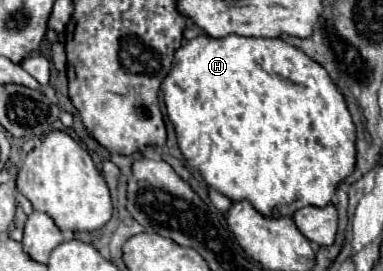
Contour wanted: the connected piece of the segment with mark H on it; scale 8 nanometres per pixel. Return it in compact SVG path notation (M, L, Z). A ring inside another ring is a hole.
M202 33L174 51L172 69L166 75L166 79L162 81L162 93L164 93L168 117L176 129L176 137L178 137L178 145L180 145L182 155L186 159L200 161L198 169L210 187L214 187L222 195L230 197L232 201L240 201L240 199L250 201L254 205L254 209L266 217L282 215L284 203L292 201L294 197L300 197L300 201L298 201L300 205L314 205L314 207L328 205L334 191L336 191L336 185L354 171L356 129L354 129L354 123L352 123L352 117L350 117L350 111L346 107L342 93L338 91L338 87L334 87L334 81L330 79L330 75L326 73L326 69L320 63L310 59L298 47L286 43L282 37L278 37L278 39L250 39L250 37L240 37L240 35L226 35L222 39L210 39L210 35Z

